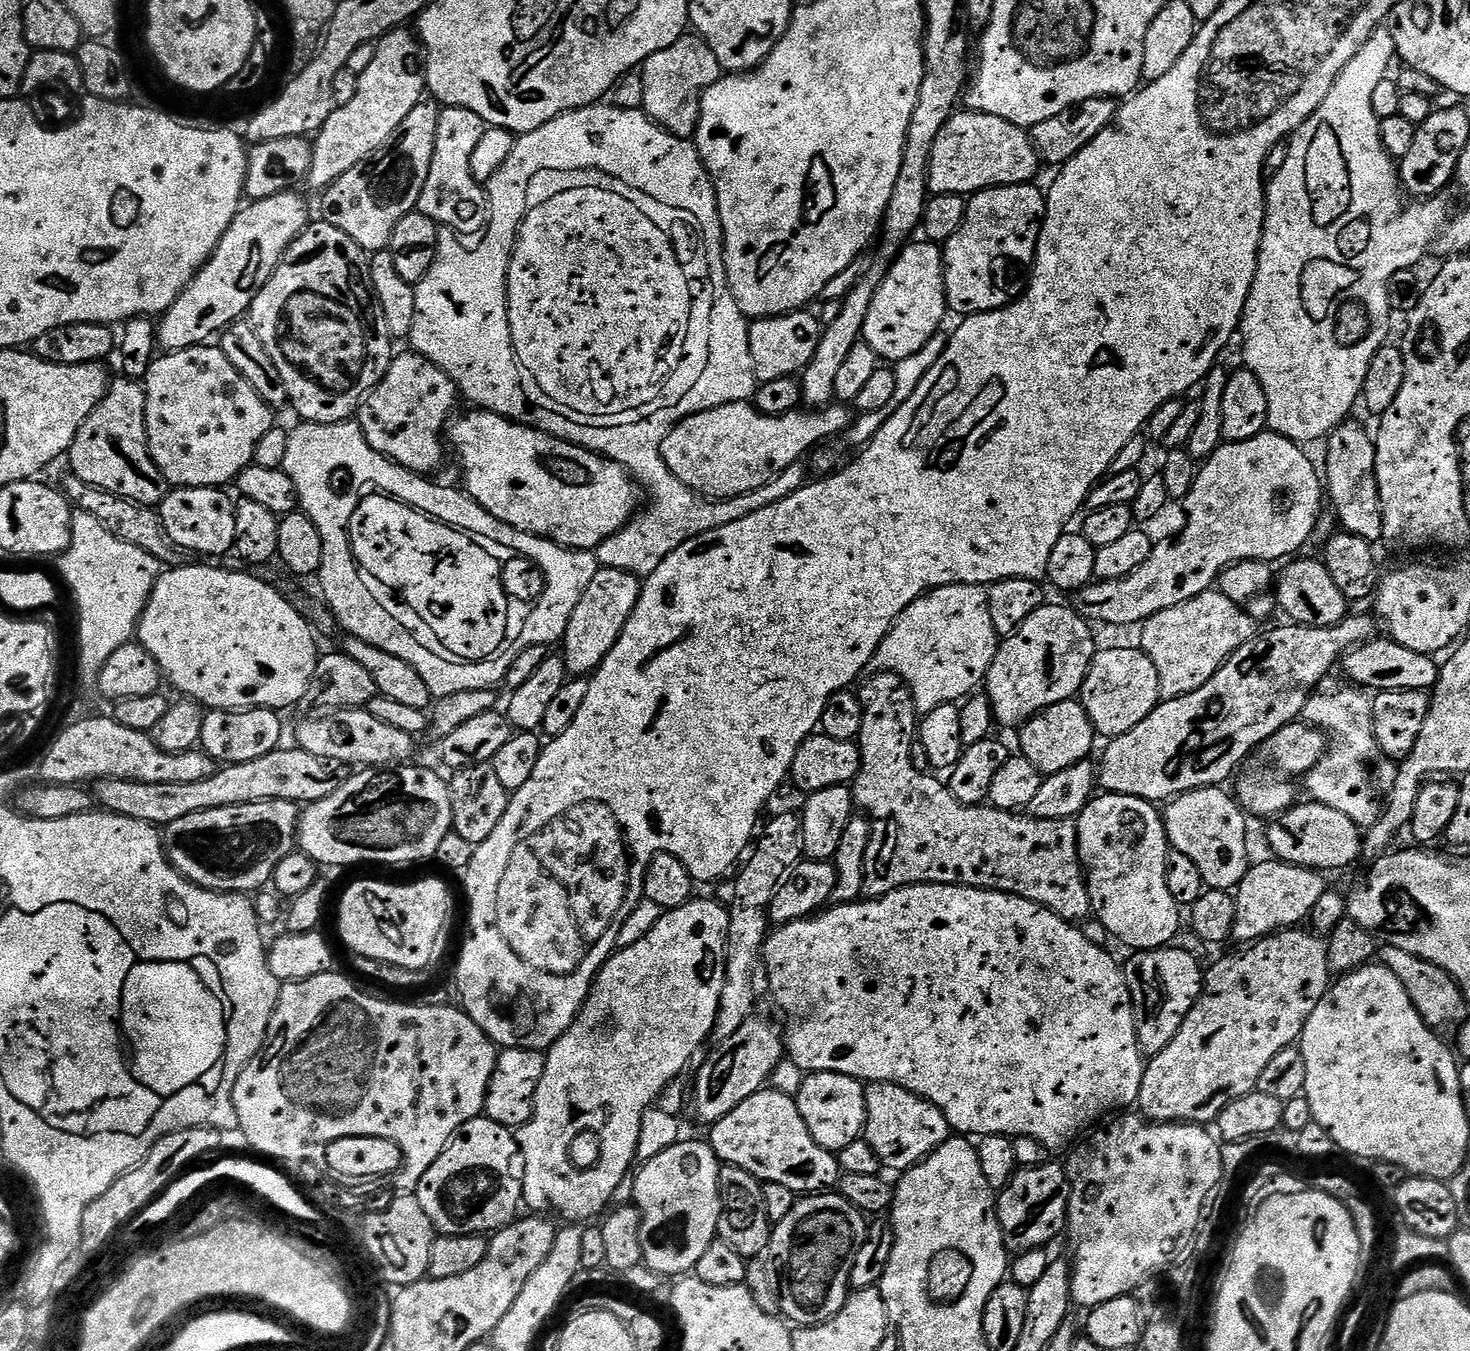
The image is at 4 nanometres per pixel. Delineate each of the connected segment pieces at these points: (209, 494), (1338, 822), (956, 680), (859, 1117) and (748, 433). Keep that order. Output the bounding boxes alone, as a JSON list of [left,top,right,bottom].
[[158,488,236,558],[1268,802,1362,874],[871,584,997,714],[796,1072,866,1153],[662,403,854,501]]

